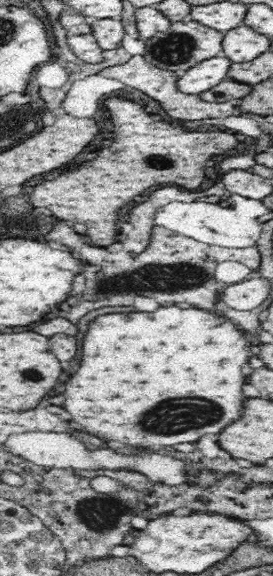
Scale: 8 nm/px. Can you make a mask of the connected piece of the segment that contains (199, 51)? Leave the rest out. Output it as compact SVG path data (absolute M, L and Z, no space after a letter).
M180 20L173 22L166 31L155 33L154 37L146 40L147 46L143 56L148 63L182 76L183 72L197 63L222 55L223 34L194 20Z

